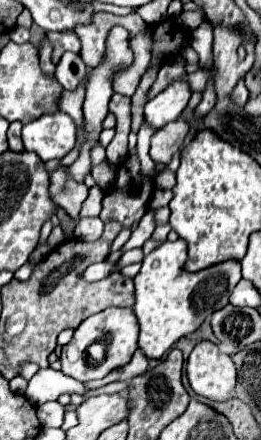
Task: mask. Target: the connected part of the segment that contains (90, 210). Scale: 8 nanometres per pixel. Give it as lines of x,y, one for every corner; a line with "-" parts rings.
94,185
90,189
88,199
82,205
80,217
98,217
100,215
100,209
102,209
102,189
98,185

